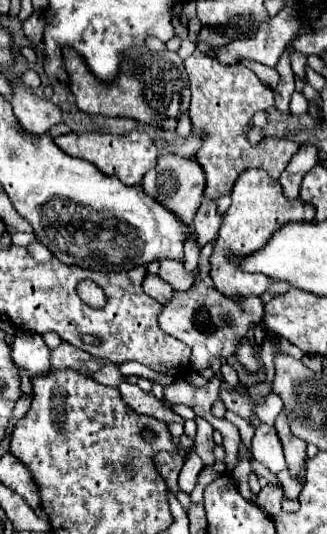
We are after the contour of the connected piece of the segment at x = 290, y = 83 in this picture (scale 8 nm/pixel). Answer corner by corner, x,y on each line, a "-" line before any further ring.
293,41
287,45
282,54
276,70
279,73
280,81
273,90
275,107
279,111
289,111
289,103
292,93
295,91
294,73
291,69
290,51
293,49

